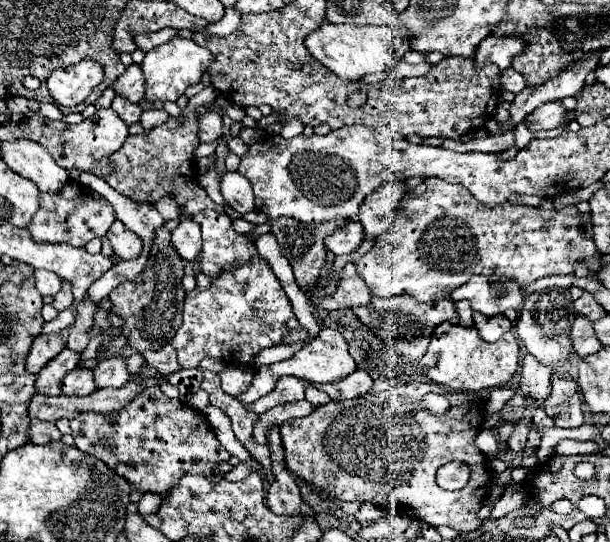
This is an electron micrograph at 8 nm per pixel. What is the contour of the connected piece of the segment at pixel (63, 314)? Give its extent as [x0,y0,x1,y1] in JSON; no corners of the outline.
[42,305,76,333]

